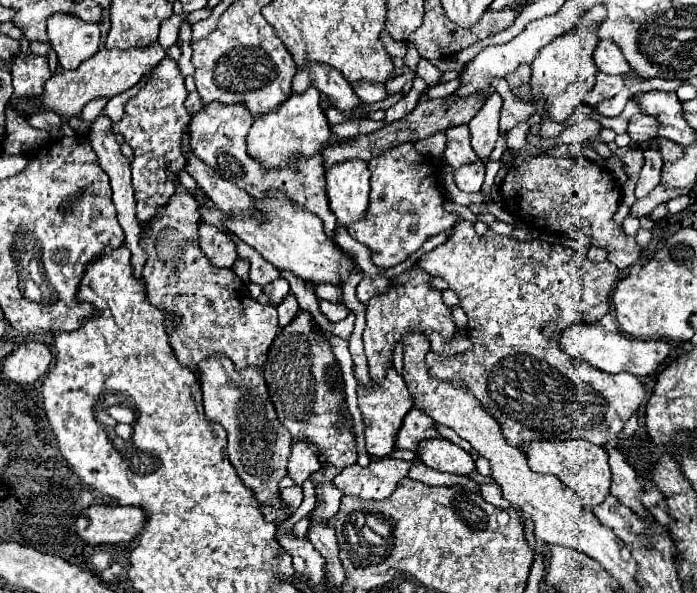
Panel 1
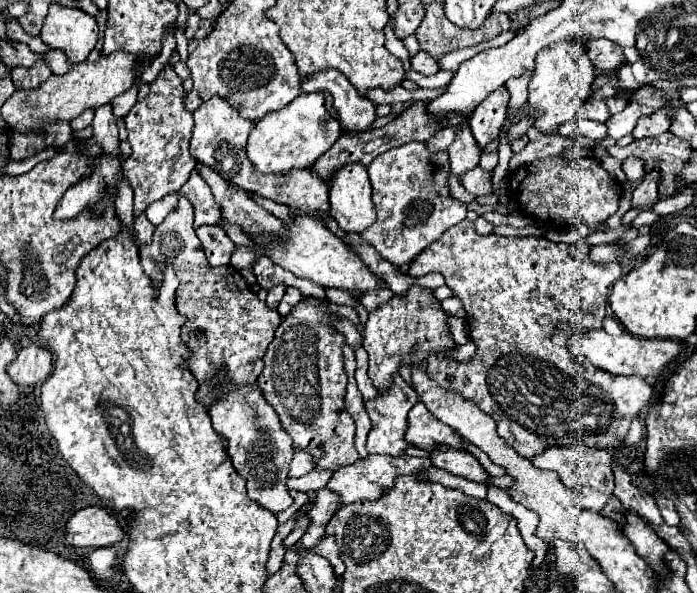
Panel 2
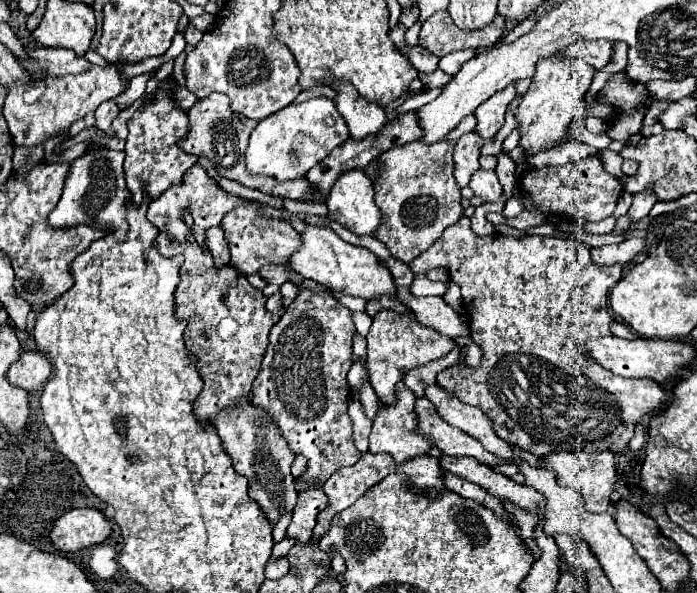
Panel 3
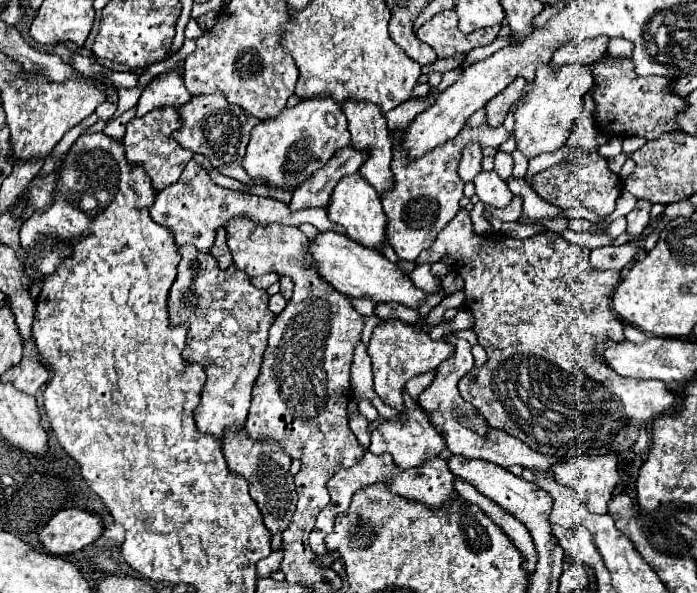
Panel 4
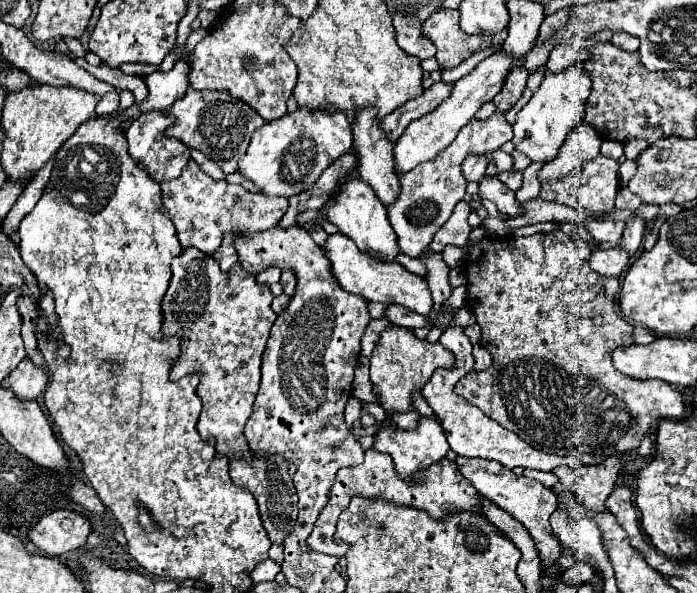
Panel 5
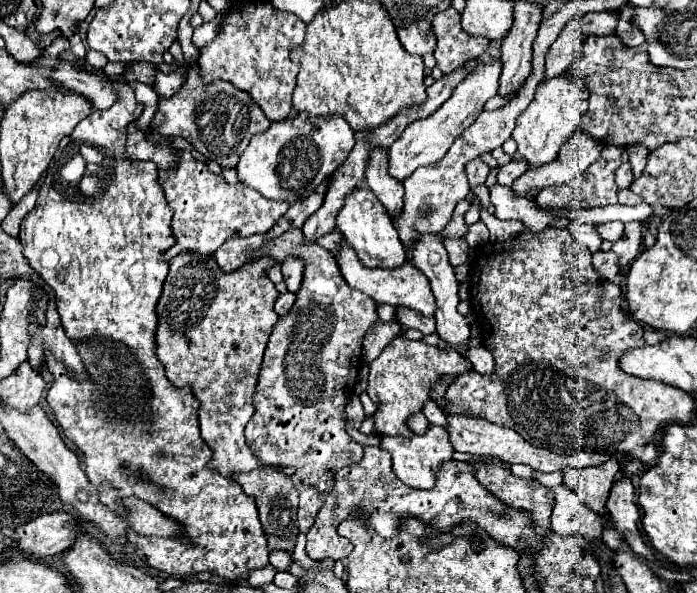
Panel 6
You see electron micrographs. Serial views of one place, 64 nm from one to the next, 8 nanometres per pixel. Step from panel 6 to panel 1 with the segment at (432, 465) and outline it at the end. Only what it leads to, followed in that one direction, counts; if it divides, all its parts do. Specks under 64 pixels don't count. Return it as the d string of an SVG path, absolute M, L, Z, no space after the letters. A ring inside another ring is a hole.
M390 368L386 374L386 380L382 384L374 384L372 390L358 386L358 406L360 406L364 422L366 422L366 450L368 450L368 454L376 456L376 458L390 456L396 450L394 438L398 436L398 430L402 428L402 418L414 406L414 400L410 398L410 392L406 390L404 378L398 376L398 372Z

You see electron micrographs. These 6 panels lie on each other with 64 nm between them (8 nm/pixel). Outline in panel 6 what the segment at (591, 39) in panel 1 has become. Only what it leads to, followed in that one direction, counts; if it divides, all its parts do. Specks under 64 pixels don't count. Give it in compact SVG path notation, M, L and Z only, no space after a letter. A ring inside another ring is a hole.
M556 76L542 82L530 106L518 116L516 128L512 132L512 138L518 144L518 154L522 154L522 158L530 166L544 166L548 162L554 162L554 158L558 158L560 154L560 148L574 136L586 110L588 110L588 92L582 80Z

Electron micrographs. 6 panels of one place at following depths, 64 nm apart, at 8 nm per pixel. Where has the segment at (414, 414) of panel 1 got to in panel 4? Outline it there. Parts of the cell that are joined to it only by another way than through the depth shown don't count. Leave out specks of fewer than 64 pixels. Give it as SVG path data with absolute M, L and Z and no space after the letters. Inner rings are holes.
M446 334L444 336L444 342L450 342L454 346L454 356L438 368L432 384L420 394L418 398L418 404L428 412L430 416L430 422L436 426L436 430L444 436L446 440L446 446L452 454L460 454L464 458L480 458L480 460L488 460L488 462L494 462L494 464L500 464L504 468L510 468L514 464L520 464L522 468L536 468L540 472L546 472L550 470L552 464L556 462L562 462L554 456L546 456L546 454L540 454L540 452L534 452L530 450L530 446L526 446L522 440L514 438L512 434L506 434L504 430L498 430L498 428L492 428L488 426L486 434L478 434L474 430L468 430L468 426L462 426L460 418L474 418L478 414L478 410L474 406L470 406L464 398L460 398L458 394L458 380L470 372L474 368L474 356L472 356L472 346L468 344L468 340L462 340L454 334Z

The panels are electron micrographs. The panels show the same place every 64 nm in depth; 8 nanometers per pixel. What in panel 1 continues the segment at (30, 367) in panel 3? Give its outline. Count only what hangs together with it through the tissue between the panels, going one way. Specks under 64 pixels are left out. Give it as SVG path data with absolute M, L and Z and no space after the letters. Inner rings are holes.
M28 342L4 358L2 372L16 384L32 384L50 370L52 352L46 344Z

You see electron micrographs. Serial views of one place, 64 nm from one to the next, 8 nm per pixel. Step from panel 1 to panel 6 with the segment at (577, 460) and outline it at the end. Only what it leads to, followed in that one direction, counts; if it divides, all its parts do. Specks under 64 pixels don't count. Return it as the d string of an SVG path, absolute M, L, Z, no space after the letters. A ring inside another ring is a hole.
M614 458L594 468L568 468L564 472L564 484L576 494L582 494L586 506L592 512L596 512L598 516L604 516L608 512L606 510L608 492L612 488L612 482L618 470L620 470L620 464Z

